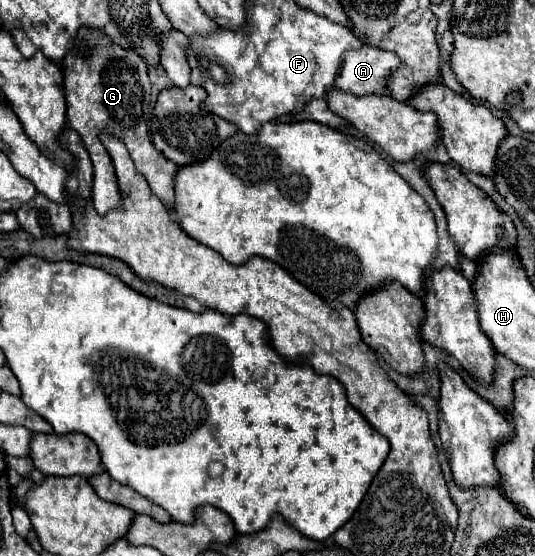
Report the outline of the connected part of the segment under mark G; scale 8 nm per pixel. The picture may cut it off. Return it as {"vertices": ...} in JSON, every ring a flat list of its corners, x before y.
{"vertices":[[79,29,79,45,83,45,83,49,87,47,87,59,83,59,83,55,79,55,79,53,67,53,67,57,63,57,63,65,61,65,63,91,65,91,65,99,67,99,67,121,81,135,89,155,91,155,91,161,93,161,93,205,95,205,97,213,105,215,109,209,117,209,121,205,121,193,117,187,111,157,107,155,107,149,103,147,103,143,99,141,99,133,103,129,117,135,127,145,129,155,131,155,137,171,141,175,145,175,151,191,169,209,173,209,173,179,175,179,177,165,167,161,153,147,149,133,147,133,147,115,151,113,151,83,149,83,145,61,139,57,139,53,135,53,135,49,123,49,121,45,115,45,109,37,103,37,103,33,99,33,99,29]]}

